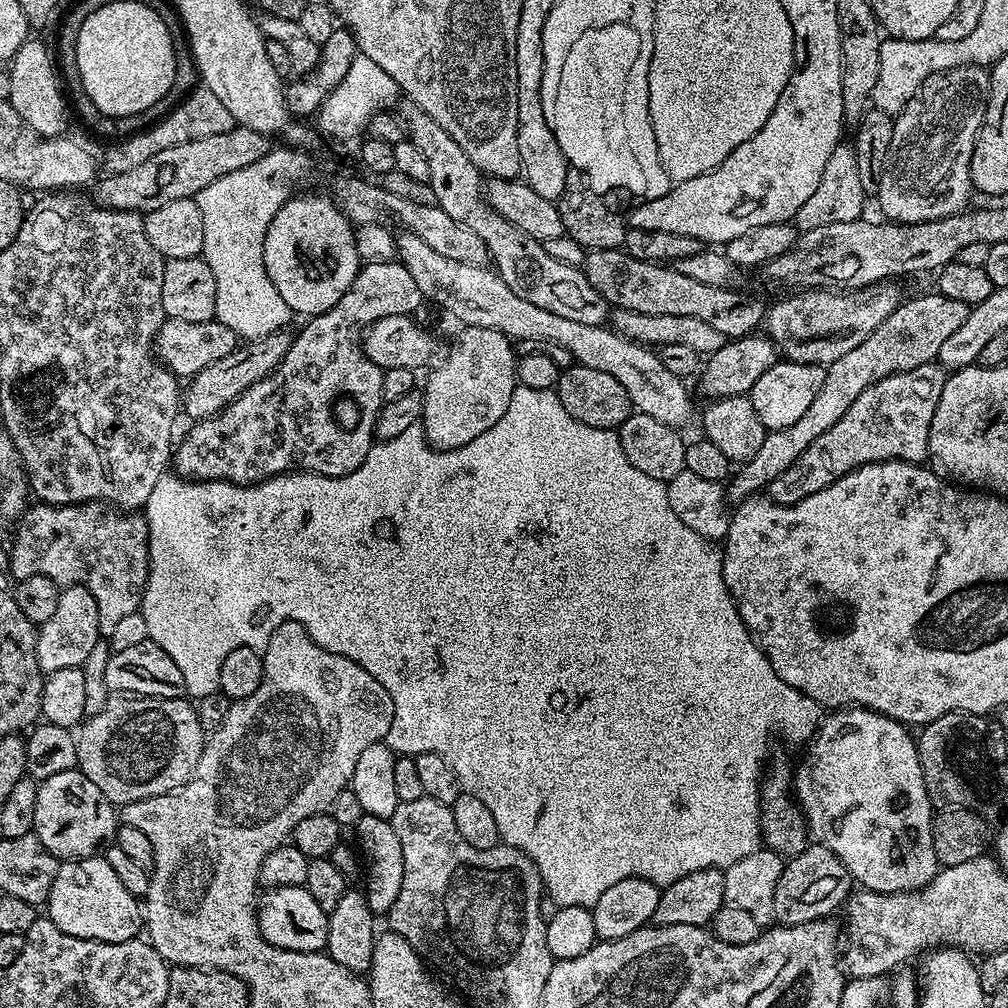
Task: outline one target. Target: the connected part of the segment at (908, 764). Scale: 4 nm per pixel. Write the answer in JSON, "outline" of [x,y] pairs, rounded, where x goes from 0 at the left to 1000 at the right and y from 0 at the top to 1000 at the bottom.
{"outline":[[[842,700],[832,704],[825,704],[816,711],[815,717],[809,727],[808,733],[801,739],[802,747],[798,750],[798,755],[788,762],[788,793],[795,806],[798,807],[798,813],[802,816],[803,830],[809,836],[819,839],[839,859],[839,863],[844,867],[846,874],[854,882],[862,885],[900,885],[911,881],[918,881],[931,864],[927,839],[925,838],[925,815],[927,813],[927,795],[919,784],[919,776],[915,772],[915,760],[911,752],[909,734],[900,721],[892,718],[887,712],[871,708],[862,702],[850,702]]]}

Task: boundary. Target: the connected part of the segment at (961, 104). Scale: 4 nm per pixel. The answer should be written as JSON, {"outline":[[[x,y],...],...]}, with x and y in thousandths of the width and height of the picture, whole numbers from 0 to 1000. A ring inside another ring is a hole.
{"outline":[[[959,63],[950,65],[946,69],[938,69],[927,73],[917,79],[909,96],[887,115],[887,137],[883,137],[883,149],[879,153],[879,161],[875,165],[875,177],[871,181],[871,192],[867,195],[868,201],[873,201],[873,210],[878,219],[887,222],[914,222],[915,220],[927,220],[939,214],[945,214],[957,209],[961,205],[960,197],[966,194],[964,178],[962,177],[962,157],[966,153],[968,138],[972,132],[972,126],[978,113],[980,104],[980,89],[982,86],[982,71],[979,66],[971,63]]]}

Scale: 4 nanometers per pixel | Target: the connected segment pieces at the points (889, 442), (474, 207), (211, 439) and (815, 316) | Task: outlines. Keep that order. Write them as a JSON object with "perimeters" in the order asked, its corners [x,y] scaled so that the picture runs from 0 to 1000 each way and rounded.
{"perimeters":[[[[926,359],[907,367],[892,369],[883,375],[875,375],[875,379],[855,387],[855,391],[847,395],[847,403],[843,403],[843,407],[839,407],[839,411],[835,411],[835,415],[831,415],[831,419],[827,419],[827,423],[823,423],[819,431],[804,438],[804,442],[800,442],[800,450],[796,450],[796,454],[792,454],[792,458],[788,458],[784,466],[776,466],[776,470],[772,470],[772,474],[762,480],[762,495],[769,500],[790,500],[804,490],[812,490],[812,486],[819,486],[819,482],[831,478],[831,474],[839,469],[876,456],[897,456],[901,460],[916,461],[921,454],[923,419],[927,419],[927,407],[931,407],[931,395],[935,395],[938,376],[938,366]]],[[[408,101],[399,103],[396,104],[398,107],[395,107],[395,114],[403,128],[404,138],[409,139],[411,145],[415,145],[415,149],[419,149],[419,153],[423,157],[427,168],[425,183],[431,188],[433,205],[442,208],[442,212],[446,212],[446,216],[450,216],[450,220],[458,220],[458,224],[470,228],[470,232],[474,232],[474,236],[478,236],[481,251],[486,258],[489,258],[487,261],[490,263],[490,269],[496,273],[498,280],[502,280],[502,284],[506,284],[506,288],[510,288],[510,292],[514,296],[519,296],[522,300],[537,305],[538,308],[581,322],[599,321],[605,313],[605,303],[589,288],[589,284],[585,284],[578,269],[569,264],[562,264],[562,260],[554,260],[554,256],[546,256],[546,252],[542,252],[537,239],[526,236],[526,232],[514,228],[514,224],[506,224],[506,220],[502,220],[502,216],[498,216],[498,212],[494,212],[480,199],[478,172],[470,165],[470,161],[466,161],[466,157],[462,157],[462,149],[458,149],[458,145],[454,145],[454,141],[450,141],[450,137],[446,137],[446,133],[442,133],[442,129],[438,129],[438,125],[435,125],[435,121],[431,121],[431,117],[427,117],[427,113],[423,113],[423,109],[419,109]]],[[[396,257],[380,258],[379,260],[364,259],[358,265],[357,271],[351,276],[351,280],[347,280],[347,288],[343,288],[343,292],[339,292],[339,296],[335,296],[335,300],[331,300],[331,304],[327,304],[327,308],[323,308],[317,313],[309,314],[303,320],[306,322],[298,330],[295,328],[291,332],[288,347],[284,347],[282,358],[271,369],[254,379],[252,383],[245,385],[236,395],[232,395],[232,399],[225,401],[218,408],[217,413],[195,417],[189,422],[190,426],[184,431],[183,438],[180,440],[178,438],[173,444],[174,471],[181,472],[184,476],[223,476],[229,480],[258,480],[262,476],[280,472],[284,468],[311,468],[316,472],[342,472],[351,466],[355,466],[355,462],[359,462],[363,450],[367,450],[371,439],[373,418],[376,417],[377,407],[383,400],[379,391],[381,366],[371,359],[367,359],[367,355],[363,355],[359,344],[359,334],[364,325],[371,319],[388,313],[409,313],[416,308],[417,302],[420,303],[421,301],[419,288],[415,288],[410,274],[407,273],[407,268],[403,268],[403,264],[397,261]]],[[[874,280],[864,288],[790,288],[758,311],[757,328],[779,357],[820,363],[847,347],[895,301],[888,281]]]]}

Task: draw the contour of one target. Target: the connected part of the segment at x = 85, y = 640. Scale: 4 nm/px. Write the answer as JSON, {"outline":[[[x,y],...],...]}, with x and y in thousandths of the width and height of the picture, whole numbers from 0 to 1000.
{"outline":[[[80,579],[61,582],[54,609],[38,623],[36,632],[38,661],[46,669],[54,665],[80,662],[85,657],[85,652],[89,650],[89,645],[93,645],[93,641],[100,638],[100,635],[99,610],[97,597],[93,597],[93,589],[89,589],[89,585],[85,585]]]}

